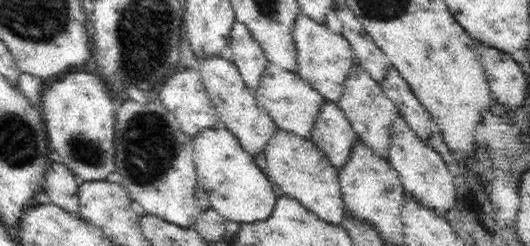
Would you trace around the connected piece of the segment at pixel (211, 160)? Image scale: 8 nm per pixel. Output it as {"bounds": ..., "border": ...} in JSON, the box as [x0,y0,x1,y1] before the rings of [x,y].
{"bounds":[192,127,278,225],"border":[[[217,127],[192,141],[194,166],[199,184],[207,192],[211,208],[226,220],[241,225],[266,221],[273,216],[278,201],[275,190],[254,160],[245,153],[227,129]]]}

